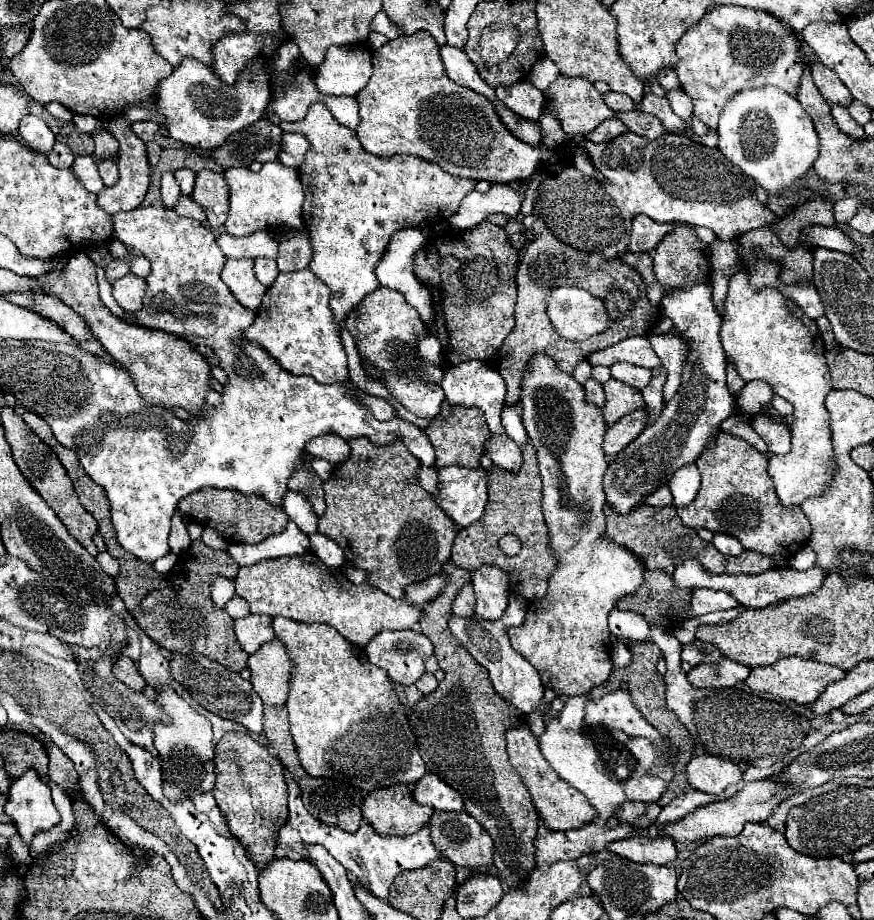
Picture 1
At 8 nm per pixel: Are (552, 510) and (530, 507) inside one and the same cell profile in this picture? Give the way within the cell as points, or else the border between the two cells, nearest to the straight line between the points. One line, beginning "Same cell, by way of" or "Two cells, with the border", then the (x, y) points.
Two cells, with the border (530, 443), (536, 450), (542, 480), (542, 511), (548, 528), (550, 547), (557, 561), (556, 568), (551, 576), (549, 576), (547, 590)

